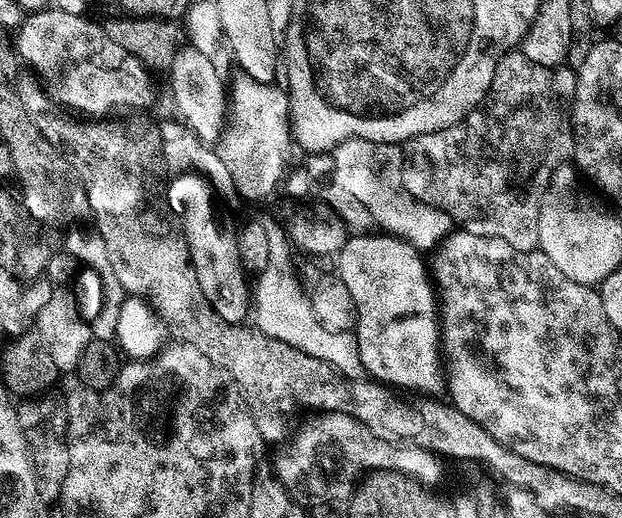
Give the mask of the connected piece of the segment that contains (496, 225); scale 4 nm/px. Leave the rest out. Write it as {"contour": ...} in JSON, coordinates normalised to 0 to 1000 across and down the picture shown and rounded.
{"contour":[[[812,100],[804,110],[804,120],[797,125],[794,154],[785,172],[785,185],[778,191],[775,203],[749,222],[741,236],[730,239],[715,251],[691,255],[678,263],[666,263],[648,276],[648,315],[650,330],[646,347],[653,371],[669,380],[678,394],[696,396],[698,402],[709,403],[727,419],[728,431],[741,444],[752,444],[768,456],[794,456],[814,463],[814,471],[826,471],[826,479],[834,483],[859,483],[867,477],[865,463],[865,417],[868,415],[868,388],[875,384],[875,369],[881,365],[887,346],[887,334],[894,328],[899,313],[907,313],[921,303],[923,268],[920,264],[920,222],[916,207],[920,187],[926,176],[926,135],[912,125],[873,127],[862,124],[859,116],[847,112],[841,100]]]}

